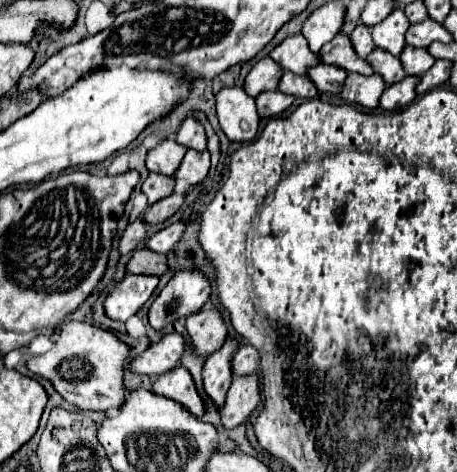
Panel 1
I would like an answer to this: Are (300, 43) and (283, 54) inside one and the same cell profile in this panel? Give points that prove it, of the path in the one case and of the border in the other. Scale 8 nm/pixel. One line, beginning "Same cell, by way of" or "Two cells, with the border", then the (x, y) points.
Same cell, by way of (289, 44)

